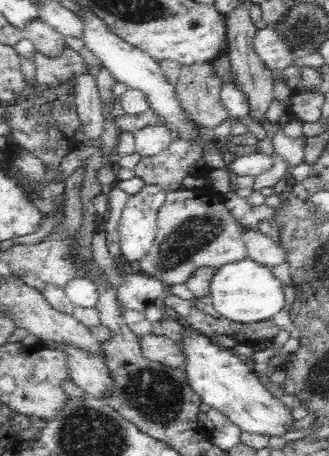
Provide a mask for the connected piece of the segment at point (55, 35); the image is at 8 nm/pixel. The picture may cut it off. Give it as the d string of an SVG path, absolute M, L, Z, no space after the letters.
M41 17L31 18L22 27L24 38L32 41L37 50L44 54L58 54L66 45L65 37Z

